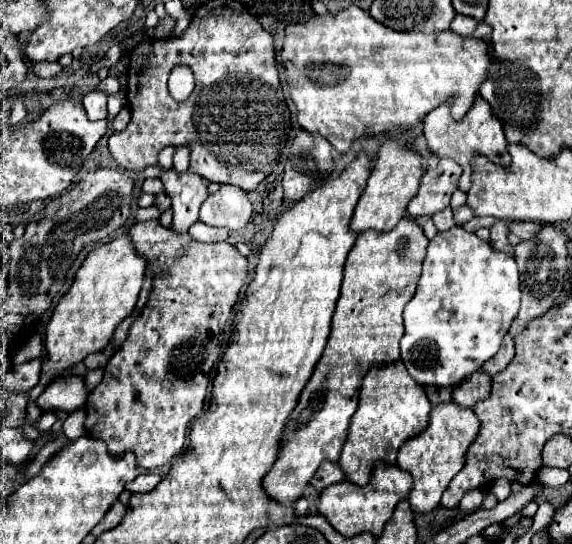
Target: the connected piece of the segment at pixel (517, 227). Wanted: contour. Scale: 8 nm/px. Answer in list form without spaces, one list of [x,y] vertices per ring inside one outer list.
[[[508,222],[508,226],[510,226],[510,232],[522,240],[532,240],[536,232],[542,228],[540,222]]]

